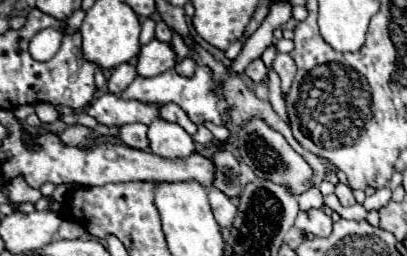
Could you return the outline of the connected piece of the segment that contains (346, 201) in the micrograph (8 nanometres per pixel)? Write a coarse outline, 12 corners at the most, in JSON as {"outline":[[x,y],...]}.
{"outline":[[338,184],[334,194],[342,206],[356,204],[346,184]]}

